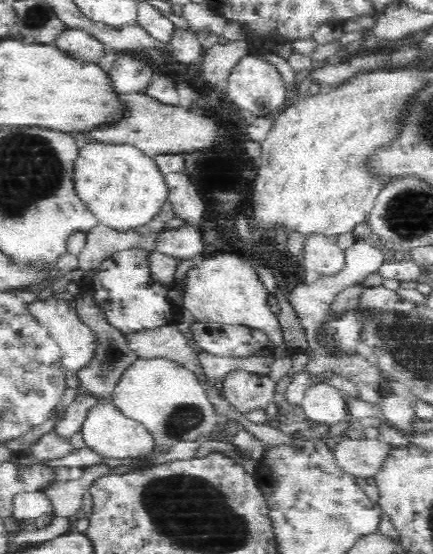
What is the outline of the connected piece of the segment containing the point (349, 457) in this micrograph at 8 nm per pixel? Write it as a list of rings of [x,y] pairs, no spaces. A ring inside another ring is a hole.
[[[344,435],[335,447],[336,463],[357,477],[375,476],[384,468],[396,446],[384,439],[351,439]]]

